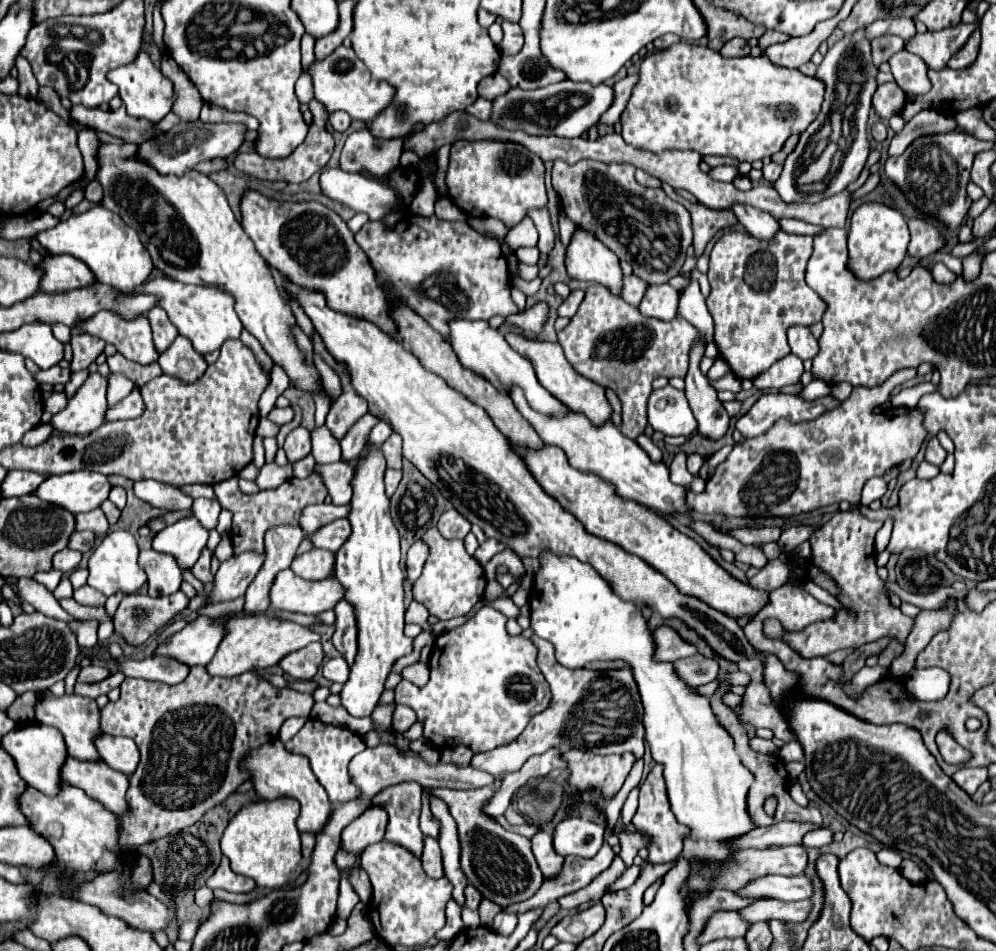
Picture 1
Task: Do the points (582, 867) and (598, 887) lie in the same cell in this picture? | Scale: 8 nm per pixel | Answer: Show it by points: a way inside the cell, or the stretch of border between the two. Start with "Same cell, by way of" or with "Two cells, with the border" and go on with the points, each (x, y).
Two cells, with the border (558, 900), (590, 884), (601, 872), (609, 868), (616, 855)

